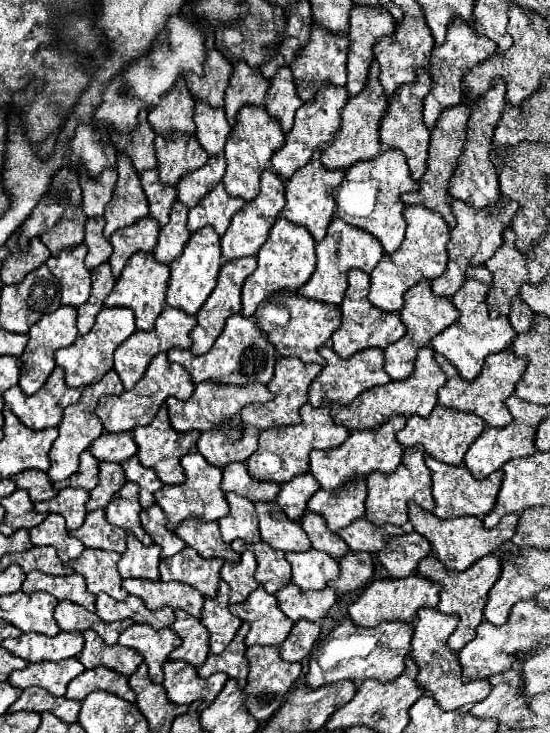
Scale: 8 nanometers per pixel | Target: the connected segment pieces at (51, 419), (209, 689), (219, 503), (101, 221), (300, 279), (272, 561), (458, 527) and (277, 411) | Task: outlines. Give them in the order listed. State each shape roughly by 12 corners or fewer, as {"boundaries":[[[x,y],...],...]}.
{"boundaries":[[[61,367],[33,395],[19,385],[3,399],[23,425],[57,427],[63,409],[79,401]],[[187,661],[163,665],[163,687],[175,705],[213,703],[225,673],[197,677]],[[199,451],[181,459],[185,481],[155,493],[173,531],[183,519],[229,513],[221,469]],[[105,217],[85,225],[87,269],[99,267],[113,253],[103,235]],[[279,217],[245,279],[241,313],[315,271],[315,239]],[[235,539],[237,553],[247,549],[257,557],[255,579],[267,593],[277,593],[291,581],[283,551],[265,541]],[[411,501],[409,521],[435,555],[465,571],[503,545],[499,527],[439,519]],[[277,357],[275,399],[245,405],[243,425],[297,425],[321,365]]]}

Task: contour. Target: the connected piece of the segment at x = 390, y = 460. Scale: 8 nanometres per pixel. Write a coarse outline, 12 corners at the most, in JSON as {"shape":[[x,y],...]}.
{"shape":[[407,417],[351,429],[343,445],[313,451],[309,471],[323,489],[353,475],[391,473]]}

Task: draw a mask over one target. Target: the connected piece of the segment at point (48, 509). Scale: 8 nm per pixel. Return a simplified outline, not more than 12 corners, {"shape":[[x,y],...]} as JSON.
{"shape":[[65,487],[35,503],[39,513],[59,513],[67,529],[81,527],[89,491]]}

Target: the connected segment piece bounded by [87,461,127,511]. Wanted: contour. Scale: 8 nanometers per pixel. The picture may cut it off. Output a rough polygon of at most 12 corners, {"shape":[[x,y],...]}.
{"shape":[[99,461],[87,511],[103,509],[125,485],[119,463]]}

